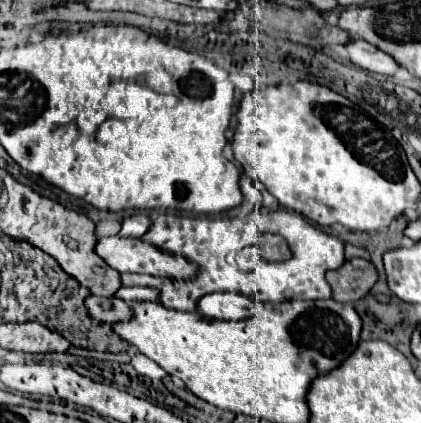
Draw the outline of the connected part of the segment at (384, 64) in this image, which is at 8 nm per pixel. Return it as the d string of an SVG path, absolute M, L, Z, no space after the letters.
M354 39L345 45L349 51L350 60L361 69L381 73L381 75L395 75L399 71L399 63L385 51L379 51L375 45L371 45L365 40Z

